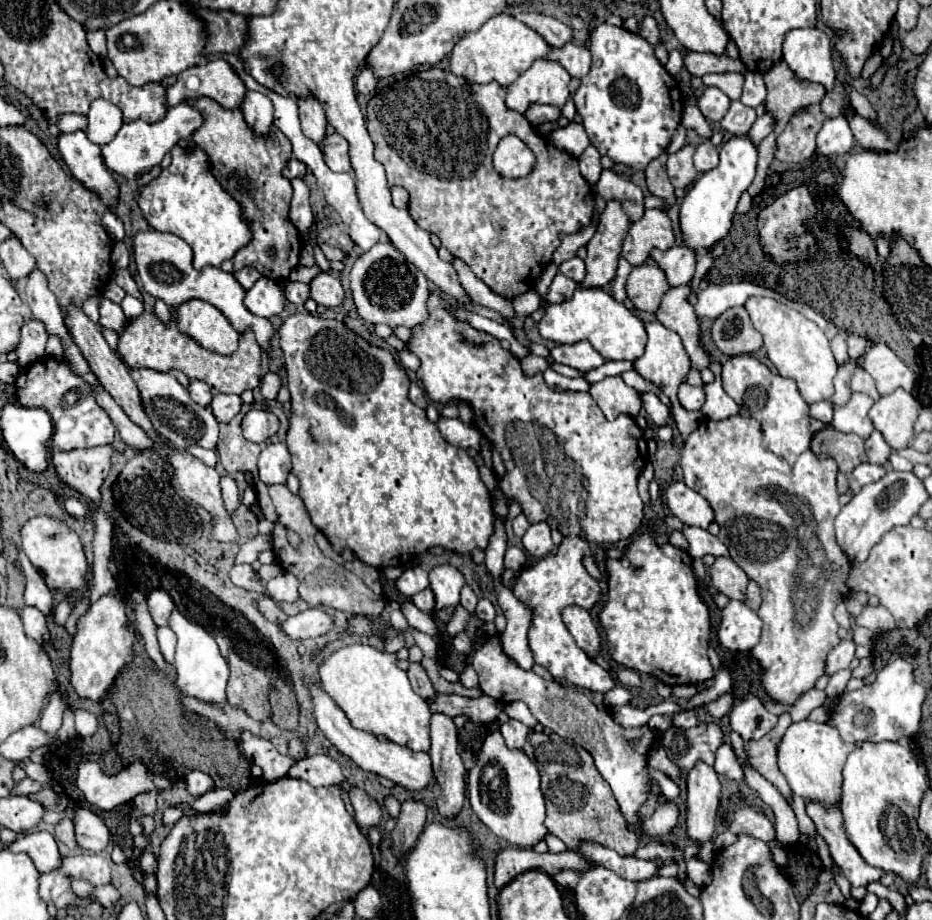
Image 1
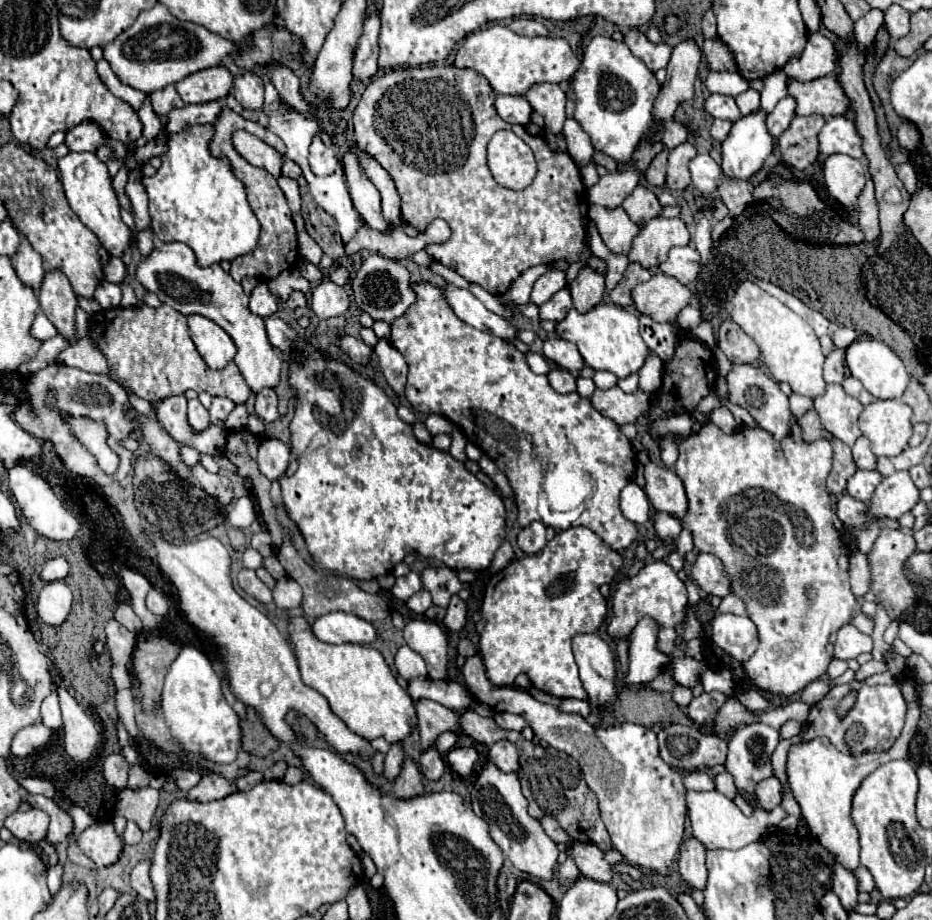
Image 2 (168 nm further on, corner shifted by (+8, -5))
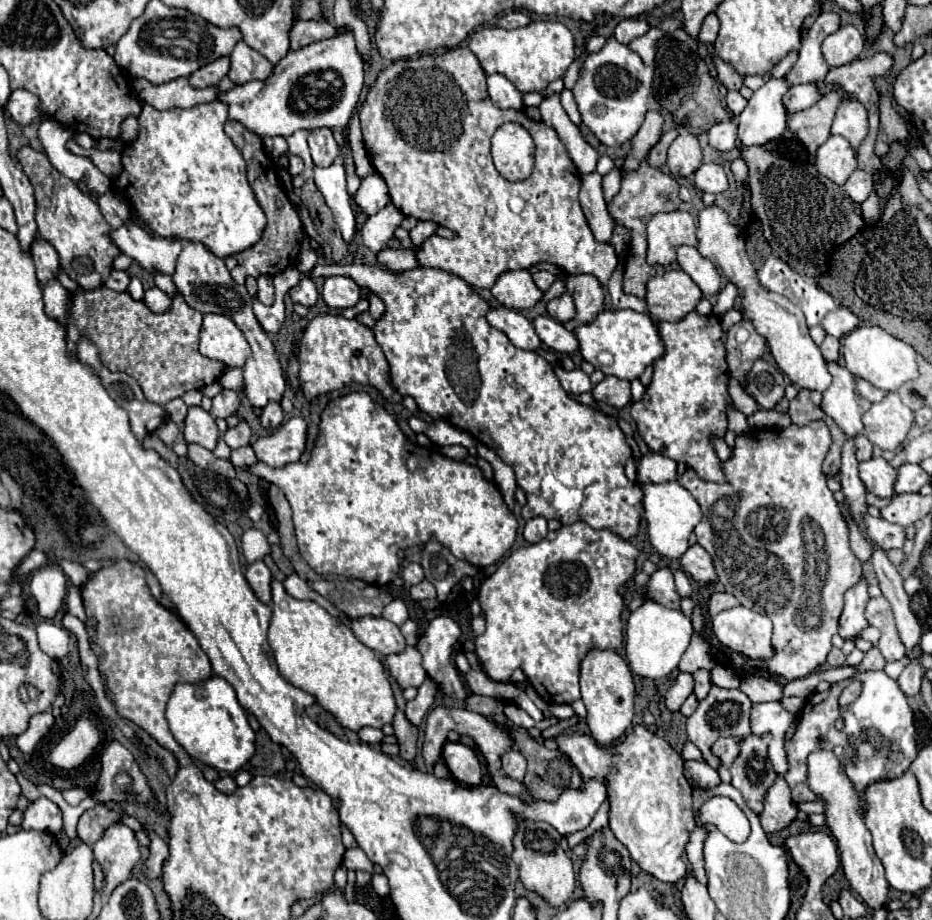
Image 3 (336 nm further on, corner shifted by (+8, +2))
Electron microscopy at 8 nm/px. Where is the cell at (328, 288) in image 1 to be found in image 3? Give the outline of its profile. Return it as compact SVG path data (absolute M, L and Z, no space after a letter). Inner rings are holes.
M329 276L329 278L325 278L321 296L323 296L323 302L329 308L337 308L339 310L339 308L355 306L359 302L359 298L361 298L361 290L351 278Z

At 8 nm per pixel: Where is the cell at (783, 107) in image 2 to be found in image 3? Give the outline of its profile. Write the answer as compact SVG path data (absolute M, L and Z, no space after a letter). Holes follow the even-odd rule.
M799 84L793 86L787 94L785 94L785 110L787 114L795 114L801 110L811 108L823 94L827 94L829 90L833 90L835 86L815 86L815 84Z

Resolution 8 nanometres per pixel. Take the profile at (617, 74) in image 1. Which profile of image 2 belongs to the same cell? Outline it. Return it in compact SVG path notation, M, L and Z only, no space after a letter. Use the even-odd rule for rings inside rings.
M593 37L583 61L573 75L573 95L575 95L575 119L591 137L597 151L611 155L617 163L629 163L633 147L637 147L641 135L653 127L653 103L659 91L659 83L653 71L637 59L623 41L613 41L611 37Z

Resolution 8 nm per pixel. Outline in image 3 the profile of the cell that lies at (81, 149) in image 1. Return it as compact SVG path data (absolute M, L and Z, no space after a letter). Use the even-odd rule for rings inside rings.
M125 222L123 226L111 230L109 238L117 244L119 252L137 260L143 268L159 268L167 274L173 274L175 260L183 248L183 244L173 238L151 238L135 222Z

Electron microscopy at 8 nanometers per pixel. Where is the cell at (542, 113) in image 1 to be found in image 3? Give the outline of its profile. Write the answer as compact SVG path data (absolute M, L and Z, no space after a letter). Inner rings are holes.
M501 74L487 76L487 88L489 88L489 96L497 108L523 110L523 94L517 92L517 86L511 84L505 76L501 76Z

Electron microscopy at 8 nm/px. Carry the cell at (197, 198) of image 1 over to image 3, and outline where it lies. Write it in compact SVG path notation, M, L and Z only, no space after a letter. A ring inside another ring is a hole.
M223 102L193 108L155 110L145 104L139 116L139 138L123 148L123 172L113 180L113 192L127 196L131 208L159 236L205 244L217 258L251 248L267 224L245 176L245 160L223 132L227 106Z

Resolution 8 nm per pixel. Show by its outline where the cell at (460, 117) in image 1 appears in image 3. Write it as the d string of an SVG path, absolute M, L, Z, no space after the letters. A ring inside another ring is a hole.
M451 48L449 52L445 54L429 54L429 56L423 56L423 58L413 58L413 60L397 60L393 62L389 68L385 68L377 80L371 84L369 92L367 92L367 98L365 102L361 104L359 108L359 118L361 118L361 128L363 128L363 140L365 140L365 146L367 146L367 152L375 164L375 170L377 174L387 182L389 186L389 196L391 196L391 202L405 214L405 216L415 216L417 220L435 220L437 224L443 224L447 226L449 230L455 232L455 238L447 240L447 238L439 238L439 236L431 236L423 242L423 246L417 250L417 258L421 262L421 266L425 268L439 268L439 270L445 270L449 274L455 274L459 278L463 278L469 286L473 288L491 288L495 278L499 274L503 274L505 270L521 270L521 268L531 268L539 262L551 262L555 266L559 266L563 272L567 274L593 274L603 286L607 286L607 280L609 276L613 274L615 266L617 266L617 256L615 256L615 250L609 246L609 244L603 244L603 242L597 242L589 230L589 224L581 212L581 206L579 206L579 188L581 188L581 180L579 180L579 172L565 148L565 144L559 140L557 132L549 126L545 126L543 122L533 122L529 120L523 112L517 112L517 110L501 110L497 108L491 100L489 100L489 94L487 94L487 88L485 88L485 72L479 64L479 60L473 56L473 52L469 52L469 48ZM501 122L517 122L521 124L535 140L535 168L533 168L533 174L523 180L523 182L509 182L505 180L493 166L493 160L491 160L491 136L495 132L495 128L501 126Z

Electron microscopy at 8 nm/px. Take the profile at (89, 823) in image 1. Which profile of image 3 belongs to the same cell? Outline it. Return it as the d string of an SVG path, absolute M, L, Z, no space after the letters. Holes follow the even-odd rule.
M111 824L93 844L93 852L105 872L105 896L125 882L131 876L133 866L139 862L139 844L135 840L135 832L125 824Z

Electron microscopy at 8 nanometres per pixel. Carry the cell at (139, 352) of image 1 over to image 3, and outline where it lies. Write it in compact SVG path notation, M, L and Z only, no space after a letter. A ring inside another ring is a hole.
M105 286L93 292L75 292L67 324L69 356L77 356L81 336L89 336L89 340L97 344L105 368L133 376L145 398L155 404L165 404L187 390L199 390L205 384L217 382L227 366L201 356L197 350L203 314L189 308L181 294L169 294L169 298L171 308L163 314L155 314L145 306L145 302L133 300L127 292L113 292Z

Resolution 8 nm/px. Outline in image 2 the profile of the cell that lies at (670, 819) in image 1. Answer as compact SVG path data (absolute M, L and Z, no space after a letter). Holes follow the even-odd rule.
M479 655L469 657L461 671L473 699L487 703L497 713L509 711L521 715L531 723L531 729L539 739L579 761L589 789L597 795L599 813L611 843L627 863L665 877L671 875L685 833L685 787L683 775L661 759L657 735L651 729L635 723L597 729L581 715L563 715L557 707L535 701L519 687L495 687L487 679Z

